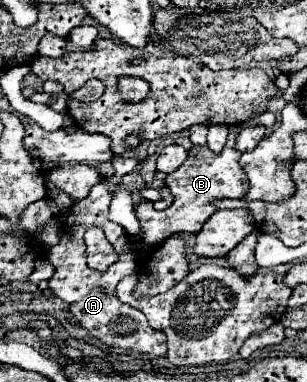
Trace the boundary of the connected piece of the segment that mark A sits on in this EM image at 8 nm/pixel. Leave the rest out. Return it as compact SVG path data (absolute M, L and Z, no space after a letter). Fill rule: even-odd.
M112 156L112 164L114 164L114 174L110 177L110 180L106 184L98 184L90 190L90 194L80 200L78 204L74 204L72 208L72 214L68 218L68 224L62 232L62 238L56 246L52 246L48 250L48 260L54 264L56 268L56 274L54 278L50 280L50 290L54 296L58 296L60 300L64 300L68 306L70 306L70 312L72 316L76 318L76 322L88 330L94 338L98 338L102 344L106 346L118 346L118 348L130 348L130 350L136 350L136 352L144 352L144 354L150 354L150 356L164 356L166 354L166 336L158 330L154 330L148 322L146 322L146 316L128 306L128 304L122 304L118 300L118 296L114 296L114 288L116 284L124 278L124 276L130 276L130 274L136 274L136 260L134 260L134 254L128 250L130 246L130 238L128 234L122 230L122 226L114 224L108 220L108 206L112 200L112 186L118 181L122 180L122 177L129 174L134 170L136 166L136 160L132 156ZM90 226L98 226L106 232L106 238L108 242L116 248L118 252L118 262L114 262L108 270L104 272L98 272L98 270L88 270L88 264L86 264L86 246L84 246L84 230L90 228Z

